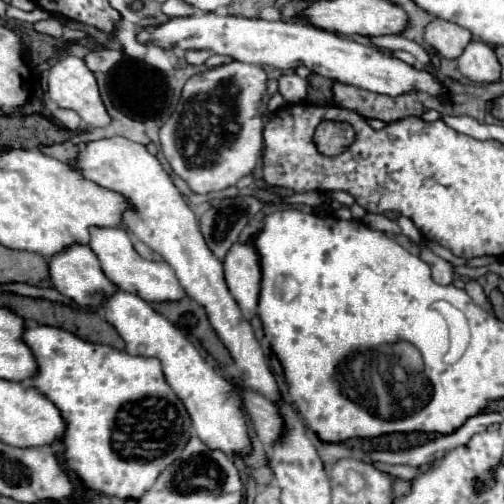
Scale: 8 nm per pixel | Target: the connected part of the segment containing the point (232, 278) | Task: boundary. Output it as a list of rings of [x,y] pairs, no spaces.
[[[237,241],[223,259],[225,283],[243,311],[245,319],[253,319],[257,313],[259,283],[261,283],[261,259],[251,241]]]

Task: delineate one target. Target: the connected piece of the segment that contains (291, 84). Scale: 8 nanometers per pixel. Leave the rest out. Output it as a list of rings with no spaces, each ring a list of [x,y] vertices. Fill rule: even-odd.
[[[297,73],[281,75],[279,77],[279,93],[291,105],[303,103],[307,99],[307,79],[305,77],[299,77]]]

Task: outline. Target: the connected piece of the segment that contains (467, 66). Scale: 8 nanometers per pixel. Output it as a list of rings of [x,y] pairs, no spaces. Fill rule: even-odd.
[[[471,41],[457,59],[459,71],[475,83],[493,83],[501,79],[501,63],[495,49],[483,41]]]

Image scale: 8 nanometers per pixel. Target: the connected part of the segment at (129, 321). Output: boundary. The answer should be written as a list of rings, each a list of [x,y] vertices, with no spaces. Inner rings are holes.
[[[117,289],[117,293],[109,299],[109,303],[105,305],[105,313],[109,323],[117,329],[117,333],[125,341],[127,345],[125,349],[129,355],[155,357],[161,361],[163,375],[169,387],[187,407],[197,437],[211,451],[223,451],[229,457],[251,455],[253,451],[251,437],[247,433],[247,423],[239,407],[239,399],[233,393],[233,385],[225,377],[221,377],[217,369],[199,355],[199,351],[181,328],[167,321],[157,311],[153,311],[153,307],[141,297],[133,293],[125,293],[121,289]]]

